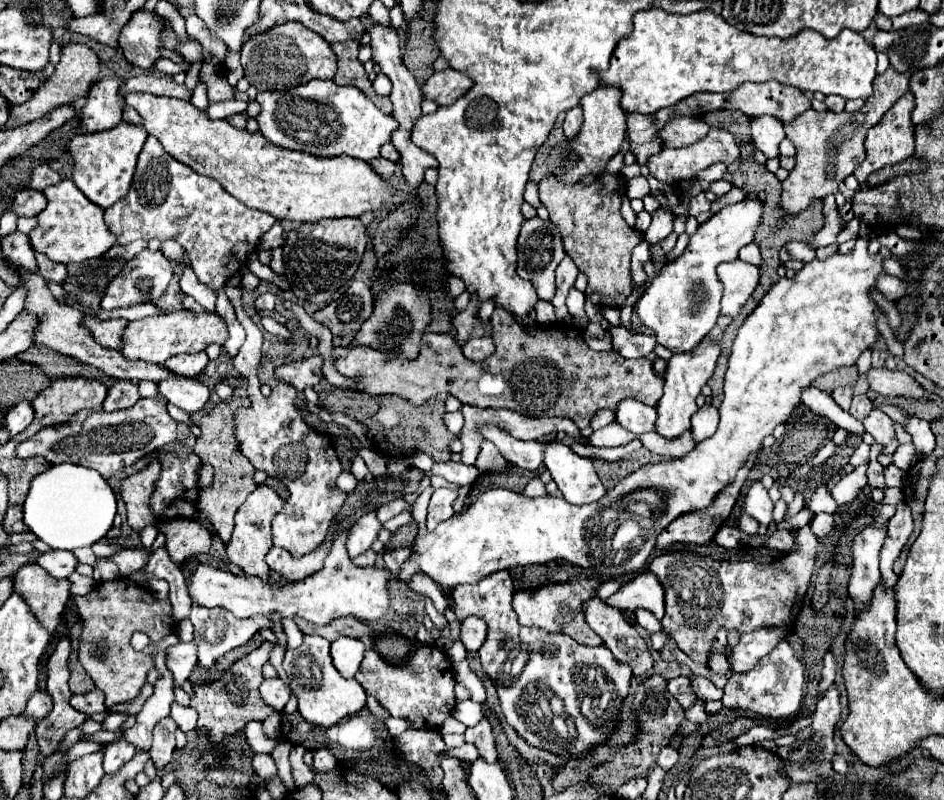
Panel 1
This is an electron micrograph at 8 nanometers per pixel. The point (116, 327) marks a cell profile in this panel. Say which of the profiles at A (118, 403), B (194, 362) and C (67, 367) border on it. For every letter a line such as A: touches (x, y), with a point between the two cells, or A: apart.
A: apart
B: apart
C: apart

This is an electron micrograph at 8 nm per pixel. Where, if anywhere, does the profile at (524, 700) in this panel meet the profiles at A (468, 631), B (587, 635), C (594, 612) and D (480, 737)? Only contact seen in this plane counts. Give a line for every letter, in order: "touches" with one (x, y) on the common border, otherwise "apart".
A: touches (485, 625)
B: touches (548, 630)
C: touches (617, 658)
D: apart

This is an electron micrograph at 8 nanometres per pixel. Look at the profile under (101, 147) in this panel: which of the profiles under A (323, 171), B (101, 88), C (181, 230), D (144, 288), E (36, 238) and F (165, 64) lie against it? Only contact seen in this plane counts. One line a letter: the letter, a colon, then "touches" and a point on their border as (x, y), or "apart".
A: touches (145, 130)
B: touches (102, 130)
C: touches (132, 176)
D: apart
E: touches (86, 195)
F: apart

